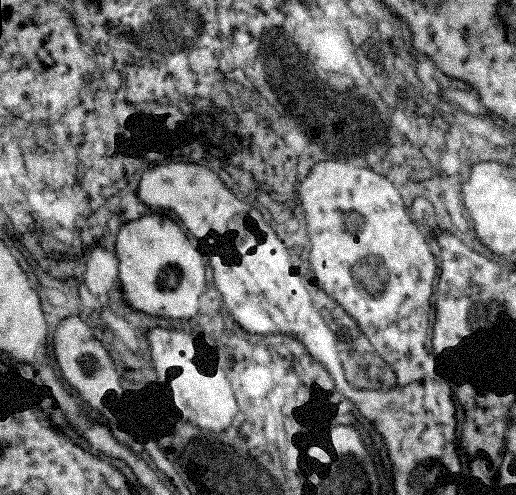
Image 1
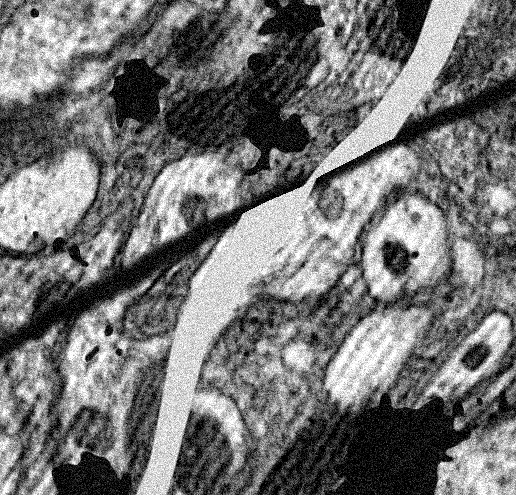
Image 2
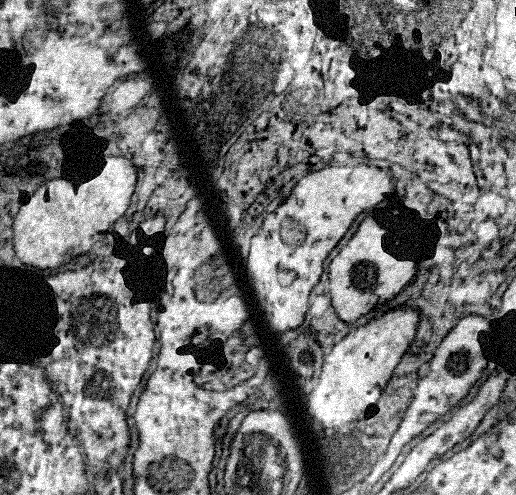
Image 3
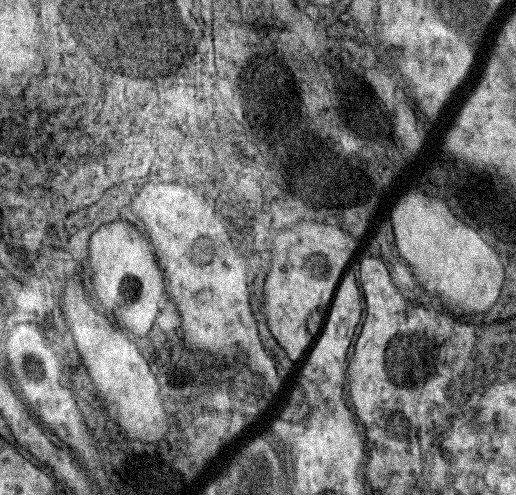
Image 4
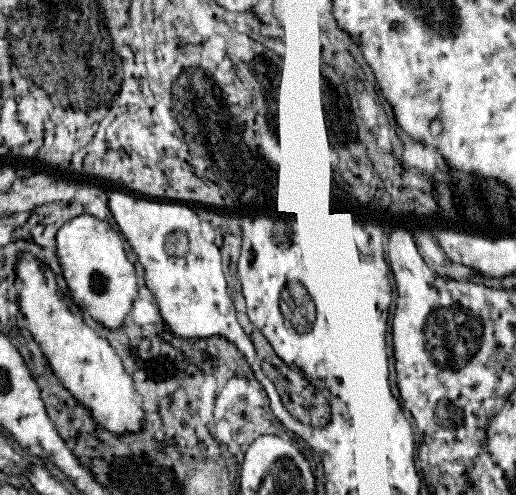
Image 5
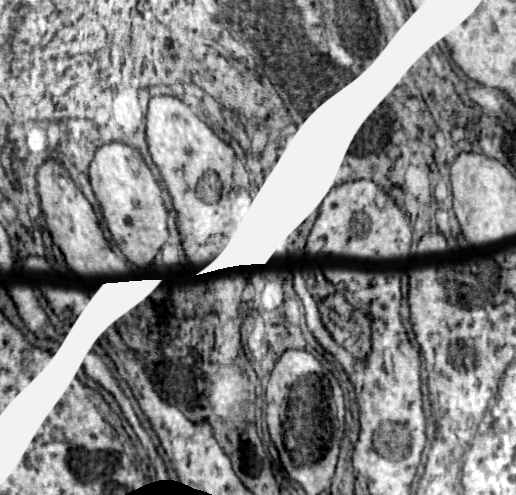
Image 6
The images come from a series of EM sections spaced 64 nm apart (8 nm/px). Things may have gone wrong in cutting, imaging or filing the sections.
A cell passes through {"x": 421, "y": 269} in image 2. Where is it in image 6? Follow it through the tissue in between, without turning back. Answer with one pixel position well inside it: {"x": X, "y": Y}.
{"x": 126, "y": 188}

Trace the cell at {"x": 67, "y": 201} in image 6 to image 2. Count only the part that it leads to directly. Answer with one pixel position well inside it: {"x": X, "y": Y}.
{"x": 368, "y": 363}

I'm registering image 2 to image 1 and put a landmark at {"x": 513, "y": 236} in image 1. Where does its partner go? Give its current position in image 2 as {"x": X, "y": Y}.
{"x": 46, "y": 228}

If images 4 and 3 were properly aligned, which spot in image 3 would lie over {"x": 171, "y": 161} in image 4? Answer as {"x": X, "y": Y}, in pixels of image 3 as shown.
{"x": 339, "y": 141}

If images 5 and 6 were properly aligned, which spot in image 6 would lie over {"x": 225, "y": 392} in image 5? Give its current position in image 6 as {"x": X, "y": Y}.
{"x": 258, "y": 304}

